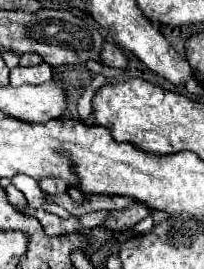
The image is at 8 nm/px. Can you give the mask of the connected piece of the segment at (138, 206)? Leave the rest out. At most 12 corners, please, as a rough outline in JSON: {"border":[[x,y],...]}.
{"border":[[143,203],[111,211],[103,227],[129,231],[151,213]]}

